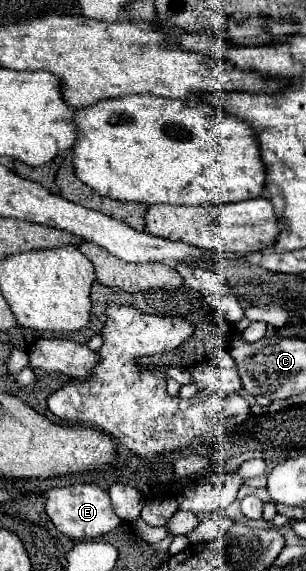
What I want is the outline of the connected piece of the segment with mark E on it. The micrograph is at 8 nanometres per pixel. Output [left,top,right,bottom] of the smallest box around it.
[46,484,124,540]

